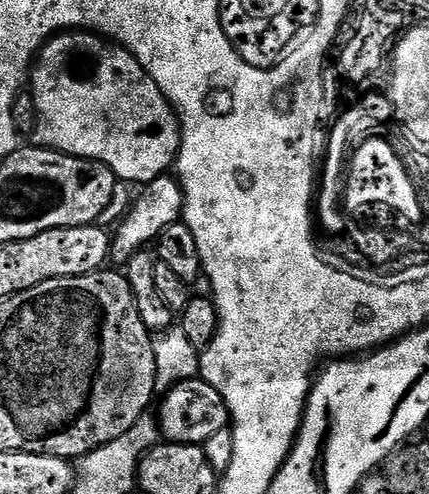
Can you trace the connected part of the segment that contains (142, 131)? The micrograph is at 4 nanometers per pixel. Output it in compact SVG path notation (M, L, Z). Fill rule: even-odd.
M62 31L50 37L35 58L31 69L31 92L37 108L38 146L55 149L68 157L102 161L125 181L148 183L166 176L174 168L181 149L181 123L177 112L147 75L147 71L120 45L92 31Z

